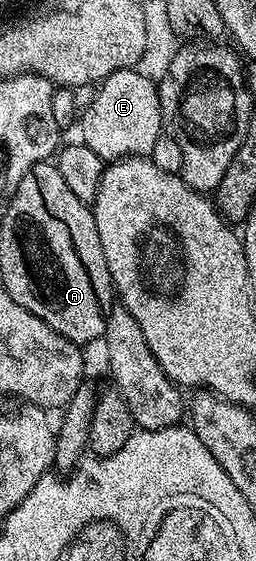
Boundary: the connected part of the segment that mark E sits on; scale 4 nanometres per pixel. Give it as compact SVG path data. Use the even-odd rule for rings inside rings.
M135 67L118 69L107 74L107 78L94 90L94 97L89 105L82 110L81 121L82 117L82 144L87 145L89 151L95 152L105 163L122 161L125 157L150 158L153 143L157 143L157 139L165 131L163 128L163 112L159 102L159 86L144 75L139 74Z

